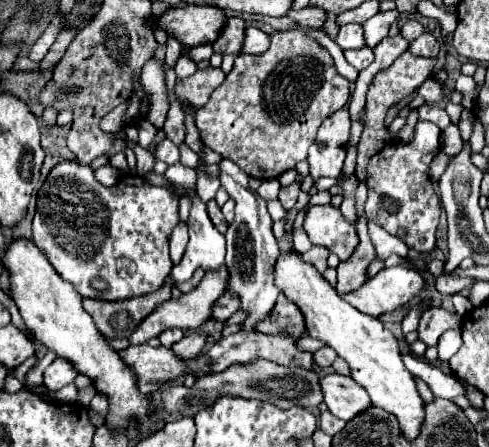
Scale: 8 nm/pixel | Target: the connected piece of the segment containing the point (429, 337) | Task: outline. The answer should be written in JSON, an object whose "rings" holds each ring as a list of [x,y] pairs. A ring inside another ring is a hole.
{"rings":[[[434,306],[434,308],[428,308],[422,318],[420,318],[420,326],[418,326],[418,334],[420,334],[420,340],[426,344],[426,346],[436,346],[438,344],[438,338],[450,330],[450,328],[460,328],[462,326],[462,316],[456,314],[456,312],[448,312],[444,310],[442,306]]]}

